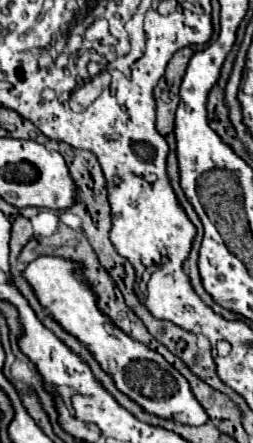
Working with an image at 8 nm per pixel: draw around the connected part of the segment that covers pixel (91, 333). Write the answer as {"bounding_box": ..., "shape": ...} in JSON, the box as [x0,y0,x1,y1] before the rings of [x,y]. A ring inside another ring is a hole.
{"bounding_box":[24,257,208,425],"shape":[[[38,257],[24,267],[24,279],[54,321],[58,321],[64,331],[86,345],[102,371],[114,379],[118,391],[128,395],[150,415],[176,421],[180,425],[204,425],[208,415],[194,399],[188,381],[162,355],[138,341],[132,341],[126,333],[116,329],[106,315],[100,313],[96,307],[96,295],[76,277],[78,269],[80,267],[76,263],[60,257]]]}

